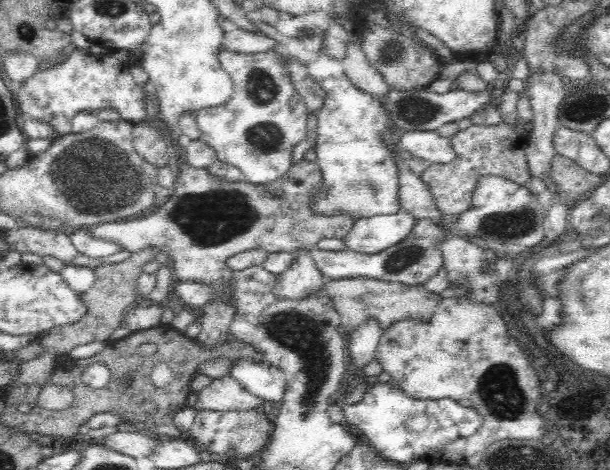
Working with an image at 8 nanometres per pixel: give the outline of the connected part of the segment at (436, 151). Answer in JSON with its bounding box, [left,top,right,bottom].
[398,131,455,164]

